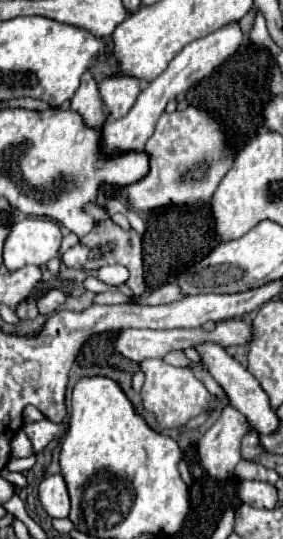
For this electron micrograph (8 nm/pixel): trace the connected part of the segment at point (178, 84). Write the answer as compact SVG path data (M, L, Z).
M230 23L202 39L196 39L192 43L188 43L172 61L170 65L154 79L148 83L146 89L142 89L142 93L138 95L134 107L128 111L128 115L124 115L122 119L110 121L102 127L102 151L104 153L118 153L118 151L144 151L146 141L150 139L150 135L154 133L156 121L158 117L164 113L164 107L170 99L176 99L180 93L188 91L194 83L198 83L198 79L204 79L206 75L210 75L210 71L214 71L222 61L226 61L230 55L236 53L236 49L242 43L242 31L238 27L238 23Z

